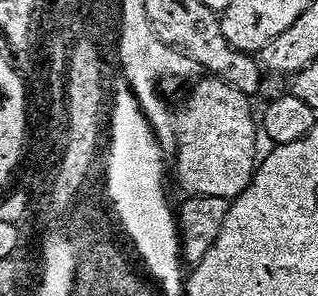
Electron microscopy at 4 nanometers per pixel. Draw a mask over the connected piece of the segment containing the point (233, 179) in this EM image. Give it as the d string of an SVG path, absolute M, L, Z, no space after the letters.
M211 74L203 77L205 80L197 79L191 85L188 97L184 105L178 108L174 116L176 125L176 176L180 184L188 194L197 196L227 196L235 198L246 190L246 186L252 180L258 163L256 156L256 132L258 136L258 124L252 120L252 108L248 105L249 97L245 93L234 90L226 81L219 80Z

